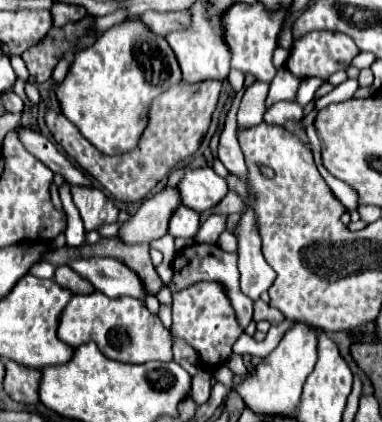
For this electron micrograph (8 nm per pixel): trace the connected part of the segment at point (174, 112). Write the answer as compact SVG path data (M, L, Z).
M184 80L162 92L150 106L148 126L144 128L140 142L134 150L120 156L106 156L98 152L80 130L70 124L60 112L48 110L44 114L44 122L50 128L54 140L66 150L70 158L74 158L90 176L94 176L114 198L122 202L138 202L182 160L190 158L208 132L212 112L216 108L218 96L222 90L220 80L204 80L200 84L186 84Z

